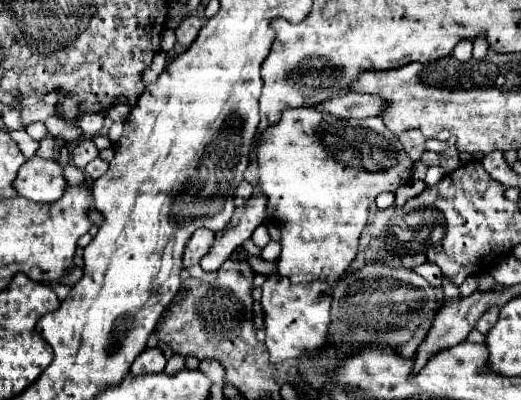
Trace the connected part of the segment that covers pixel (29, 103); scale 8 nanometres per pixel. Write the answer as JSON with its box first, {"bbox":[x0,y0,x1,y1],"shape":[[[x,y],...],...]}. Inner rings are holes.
{"bbox":[19,96,57,125],"shape":[[[29,96],[19,101],[23,125],[33,121],[45,121],[47,117],[57,115],[57,105],[49,105],[37,96]]]}

